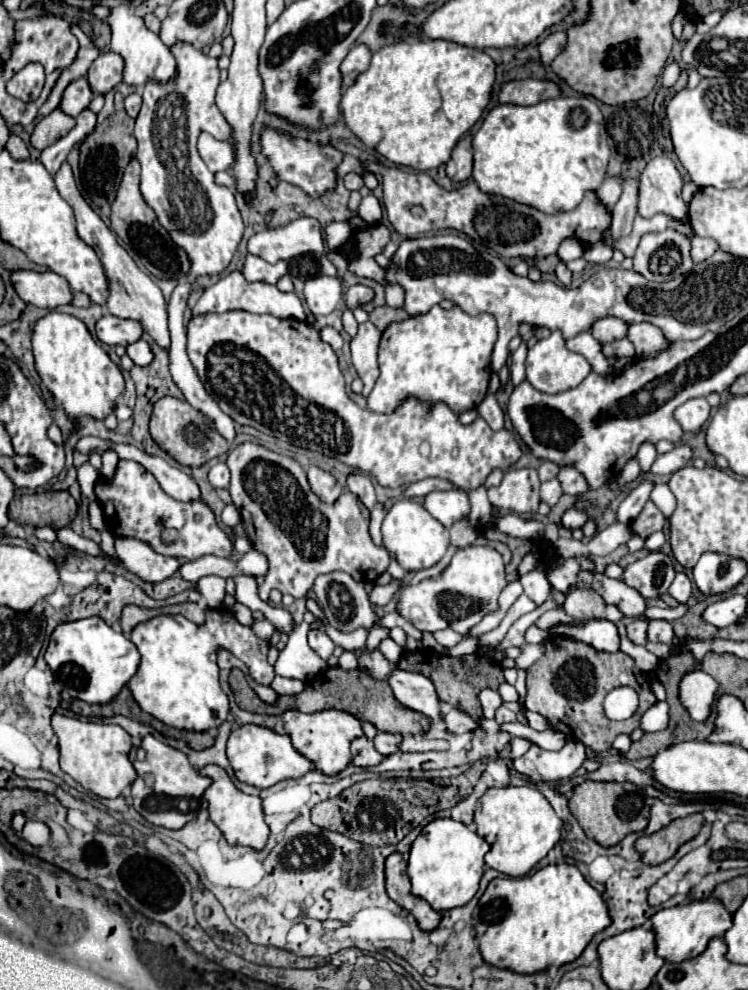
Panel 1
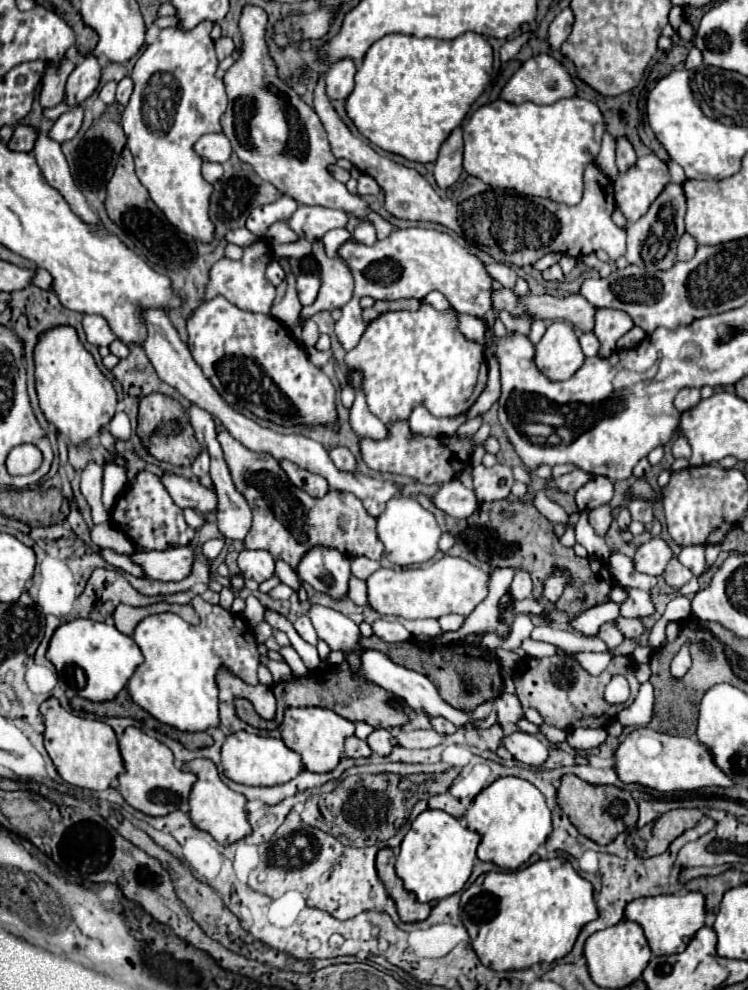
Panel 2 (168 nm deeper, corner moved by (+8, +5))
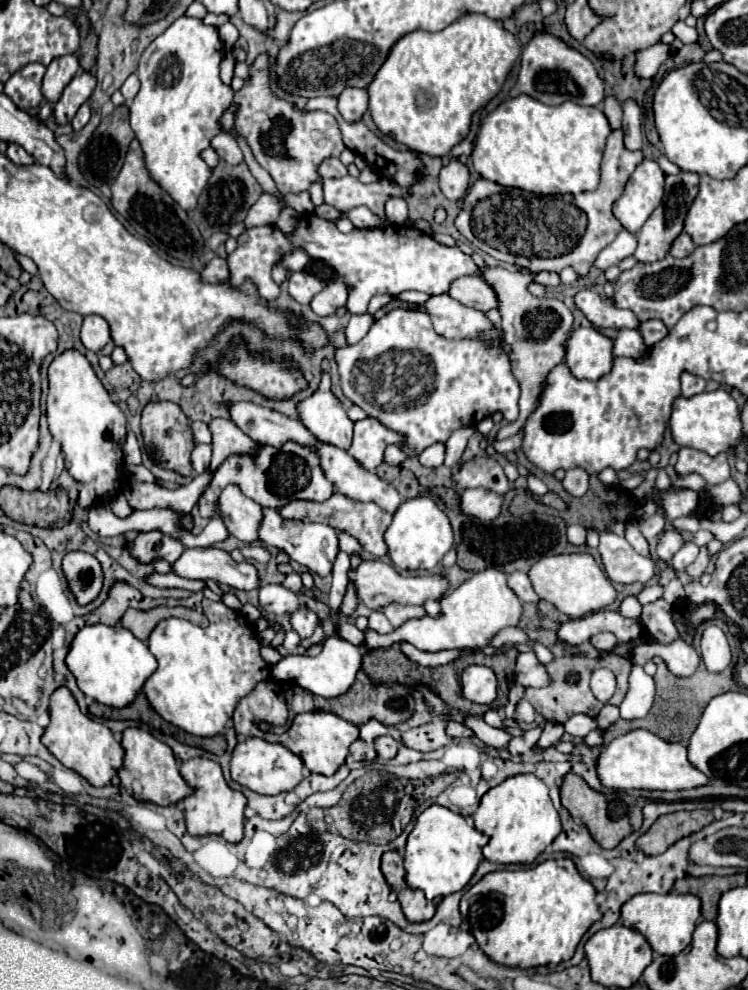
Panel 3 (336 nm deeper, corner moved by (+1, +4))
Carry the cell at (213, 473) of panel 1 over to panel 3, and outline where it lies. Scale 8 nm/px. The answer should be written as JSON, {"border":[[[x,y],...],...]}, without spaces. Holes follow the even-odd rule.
{"border":[[[198,443],[192,451],[192,465],[194,465],[194,471],[196,473],[202,473],[210,467],[210,457],[212,457],[212,449],[210,445],[204,445],[204,443]]]}

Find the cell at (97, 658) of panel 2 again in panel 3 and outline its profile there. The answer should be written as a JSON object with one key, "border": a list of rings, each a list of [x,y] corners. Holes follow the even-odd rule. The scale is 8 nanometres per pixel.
{"border":[[[88,625],[84,627],[66,657],[68,669],[74,673],[78,687],[84,691],[86,697],[96,699],[108,707],[126,707],[130,705],[138,691],[144,687],[146,679],[156,671],[158,663],[156,657],[150,653],[148,645],[136,639],[128,629],[122,625],[108,627],[108,625]]]}

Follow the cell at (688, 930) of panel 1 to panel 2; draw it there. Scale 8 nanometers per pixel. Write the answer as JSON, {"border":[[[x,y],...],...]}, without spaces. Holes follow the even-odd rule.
{"border":[[[675,892],[669,896],[639,898],[625,908],[625,918],[637,922],[643,928],[649,948],[655,956],[679,954],[687,948],[695,932],[705,926],[705,896],[701,892]]]}

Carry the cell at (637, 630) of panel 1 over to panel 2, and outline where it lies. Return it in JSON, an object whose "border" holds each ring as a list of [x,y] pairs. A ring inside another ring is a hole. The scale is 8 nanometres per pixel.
{"border":[[[615,622],[603,624],[601,630],[599,630],[599,638],[603,638],[603,640],[607,642],[607,646],[617,646],[617,644],[623,642],[623,634],[621,634],[621,630],[617,628]]]}

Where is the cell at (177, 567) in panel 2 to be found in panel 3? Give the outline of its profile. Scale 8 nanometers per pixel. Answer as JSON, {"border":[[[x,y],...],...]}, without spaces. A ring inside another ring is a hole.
{"border":[[[216,547],[184,549],[182,557],[172,563],[172,569],[186,579],[214,579],[220,585],[240,591],[260,587],[260,577],[252,563],[236,563],[230,553]]]}

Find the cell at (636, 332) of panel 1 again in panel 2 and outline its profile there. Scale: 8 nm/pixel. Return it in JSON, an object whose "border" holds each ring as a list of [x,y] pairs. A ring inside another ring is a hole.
{"border":[[[599,308],[597,310],[597,322],[595,322],[595,336],[601,342],[599,348],[599,356],[601,358],[609,358],[615,350],[615,342],[627,334],[633,328],[633,320],[629,318],[629,314],[621,312],[621,310],[605,310]]]}

